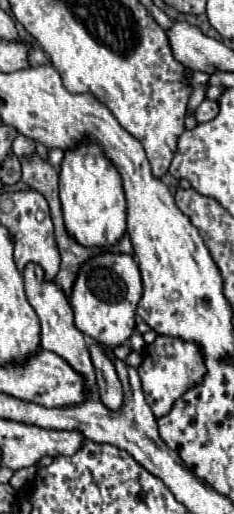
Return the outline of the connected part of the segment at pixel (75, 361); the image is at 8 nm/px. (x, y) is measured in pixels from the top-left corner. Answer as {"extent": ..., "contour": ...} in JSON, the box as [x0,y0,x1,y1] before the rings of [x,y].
{"extent":[23,264,99,394],"contour":[[[29,264],[23,270],[23,278],[25,278],[25,292],[29,298],[29,304],[35,308],[35,312],[41,320],[41,348],[55,352],[67,364],[73,364],[73,368],[77,368],[77,372],[81,372],[81,376],[85,376],[85,384],[89,384],[89,394],[99,394],[99,386],[95,380],[95,368],[93,368],[93,362],[91,362],[91,356],[89,356],[89,350],[85,344],[85,336],[73,324],[73,310],[69,306],[67,296],[63,294],[63,290],[59,290],[59,286],[55,282],[45,282],[43,270],[35,264]]]}

